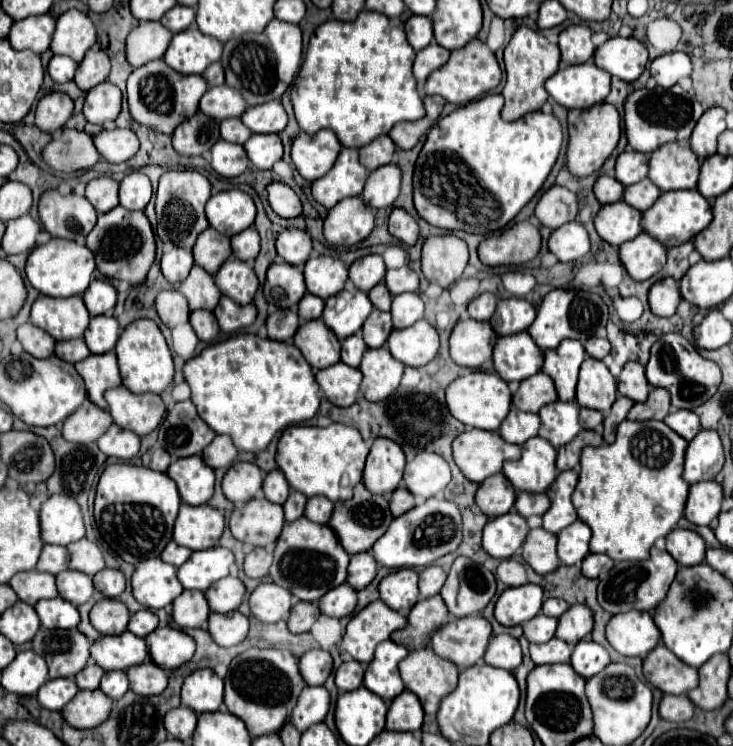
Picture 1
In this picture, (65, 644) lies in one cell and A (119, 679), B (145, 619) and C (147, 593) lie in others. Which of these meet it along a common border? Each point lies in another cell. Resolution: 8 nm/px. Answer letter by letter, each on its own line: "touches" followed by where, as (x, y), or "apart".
A: apart
B: apart
C: apart

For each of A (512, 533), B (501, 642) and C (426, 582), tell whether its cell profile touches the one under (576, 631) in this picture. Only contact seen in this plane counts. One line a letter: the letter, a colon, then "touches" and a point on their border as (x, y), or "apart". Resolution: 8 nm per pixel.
A: apart
B: apart
C: apart

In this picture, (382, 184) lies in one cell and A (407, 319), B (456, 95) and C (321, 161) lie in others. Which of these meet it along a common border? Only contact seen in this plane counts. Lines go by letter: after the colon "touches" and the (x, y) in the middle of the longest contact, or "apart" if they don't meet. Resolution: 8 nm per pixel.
A: apart
B: apart
C: apart

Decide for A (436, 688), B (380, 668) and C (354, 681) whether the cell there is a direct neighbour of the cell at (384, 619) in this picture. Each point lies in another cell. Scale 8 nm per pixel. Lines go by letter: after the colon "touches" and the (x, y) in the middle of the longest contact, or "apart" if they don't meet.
A: apart
B: touches (374, 650)
C: touches (357, 660)

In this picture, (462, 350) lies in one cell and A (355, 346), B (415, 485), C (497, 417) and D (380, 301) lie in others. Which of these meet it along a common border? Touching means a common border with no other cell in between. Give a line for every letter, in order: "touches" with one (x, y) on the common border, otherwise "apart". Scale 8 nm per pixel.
A: apart
B: apart
C: touches (474, 369)
D: apart

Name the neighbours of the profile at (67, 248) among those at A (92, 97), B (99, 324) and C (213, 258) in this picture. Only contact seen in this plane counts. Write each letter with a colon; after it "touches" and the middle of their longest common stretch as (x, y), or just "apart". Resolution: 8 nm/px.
A: apart
B: apart
C: apart

